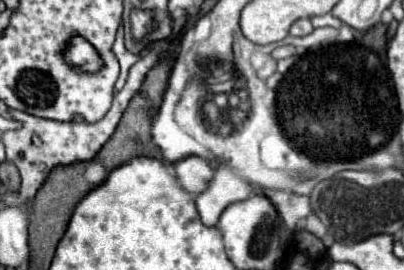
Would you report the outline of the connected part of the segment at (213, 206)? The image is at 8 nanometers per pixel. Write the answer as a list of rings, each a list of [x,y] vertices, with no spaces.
[[[218,165],[208,189],[196,197],[196,207],[204,225],[214,227],[220,219],[220,213],[230,203],[248,199],[252,195],[252,185],[246,183],[234,169],[228,165]]]

